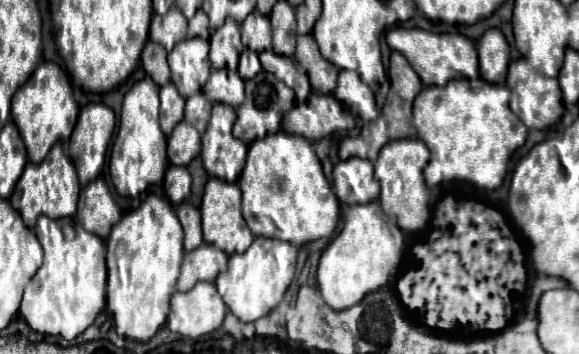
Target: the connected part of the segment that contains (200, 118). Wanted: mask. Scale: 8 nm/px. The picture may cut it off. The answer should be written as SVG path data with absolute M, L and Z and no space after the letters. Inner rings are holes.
M197 93L193 95L191 99L185 99L185 104L187 101L187 115L185 115L185 121L195 125L199 133L205 131L207 127L207 121L209 121L209 101Z

